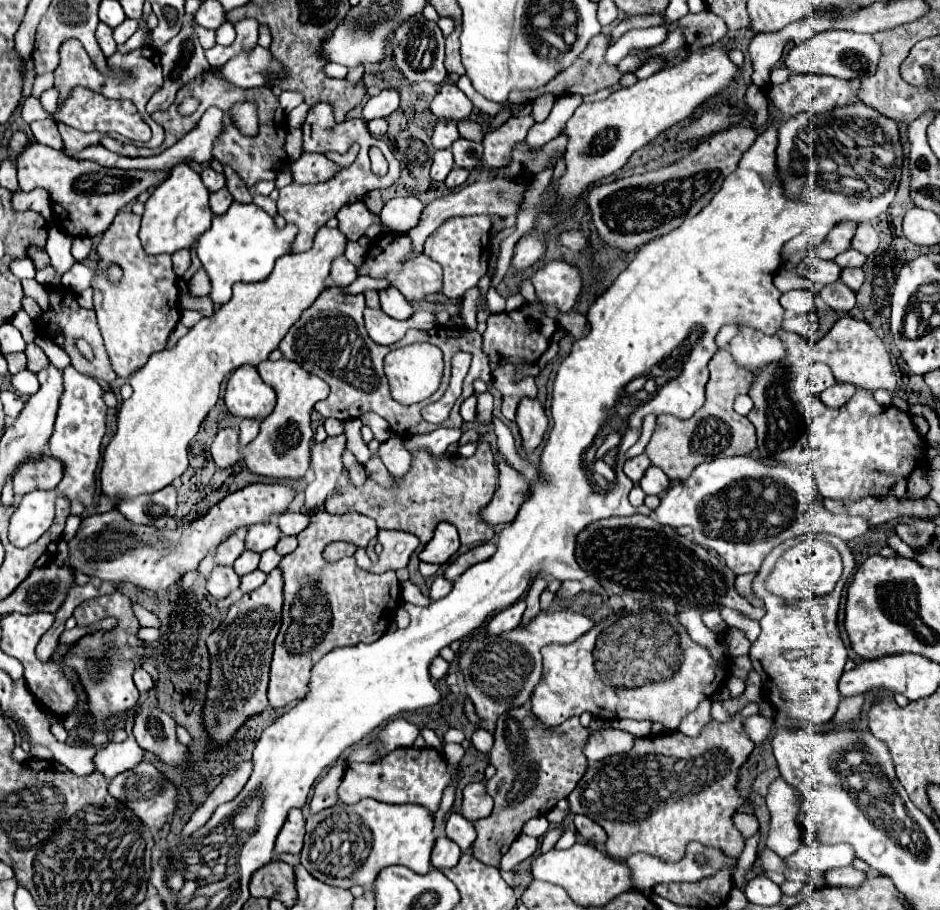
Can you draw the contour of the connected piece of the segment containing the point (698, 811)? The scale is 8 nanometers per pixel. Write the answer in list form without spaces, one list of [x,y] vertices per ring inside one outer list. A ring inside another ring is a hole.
[[[749,703],[725,723],[709,721],[701,729],[701,735],[697,737],[687,737],[681,731],[673,731],[665,735],[649,735],[643,739],[635,739],[635,745],[629,753],[609,755],[601,761],[589,763],[585,775],[567,797],[569,811],[549,811],[545,819],[557,825],[561,825],[569,813],[573,815],[579,813],[593,819],[607,831],[607,837],[609,837],[607,853],[615,859],[627,859],[633,853],[649,853],[649,855],[661,857],[663,861],[679,861],[689,841],[699,841],[699,843],[705,843],[707,847],[719,847],[723,849],[725,855],[731,855],[731,857],[741,855],[745,839],[733,825],[733,813],[737,813],[737,809],[743,805],[743,799],[737,793],[739,769],[755,749],[755,745],[749,741],[747,733],[743,731],[743,719],[753,713],[757,713],[757,705]],[[651,755],[687,761],[689,769],[671,769],[669,765],[661,769],[659,759],[655,757],[653,757],[655,765],[651,769]]]

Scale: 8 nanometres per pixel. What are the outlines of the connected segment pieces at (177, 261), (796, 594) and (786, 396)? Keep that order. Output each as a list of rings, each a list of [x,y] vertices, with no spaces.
[[[181,249],[177,253],[173,253],[173,267],[175,267],[175,273],[179,277],[183,277],[183,273],[189,269],[191,265],[191,255],[189,255],[189,249]]]
[[[807,539],[787,549],[779,557],[771,575],[765,579],[765,587],[775,587],[775,595],[781,597],[783,601],[813,599],[813,597],[821,597],[833,591],[837,579],[841,577],[841,571],[843,571],[841,555],[833,545],[825,541],[817,541],[817,539]]]
[[[779,329],[777,335],[785,343],[787,355],[785,359],[781,359],[781,363],[769,363],[769,367],[763,367],[763,371],[755,375],[755,381],[749,391],[749,397],[753,399],[755,407],[747,417],[757,427],[757,449],[761,455],[771,455],[775,461],[781,463],[801,463],[801,453],[809,447],[809,427],[805,423],[801,407],[793,401],[789,393],[789,383],[805,377],[809,379],[813,365],[813,345],[801,335],[785,329]]]

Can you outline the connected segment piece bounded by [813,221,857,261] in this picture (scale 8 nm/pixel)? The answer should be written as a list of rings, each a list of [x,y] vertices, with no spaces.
[[[851,221],[839,223],[835,229],[831,229],[831,233],[827,235],[827,239],[823,243],[813,247],[813,253],[821,259],[833,261],[841,251],[847,251],[851,247],[855,229],[857,229],[857,223],[851,223]]]

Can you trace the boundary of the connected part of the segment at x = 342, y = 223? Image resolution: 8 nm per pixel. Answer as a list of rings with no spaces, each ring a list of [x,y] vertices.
[[[361,201],[347,203],[345,207],[341,207],[341,211],[337,213],[337,221],[339,221],[339,231],[345,233],[347,241],[357,241],[365,233],[365,229],[373,223],[377,223],[383,233],[389,231],[385,225],[381,225],[379,217],[373,215]]]

